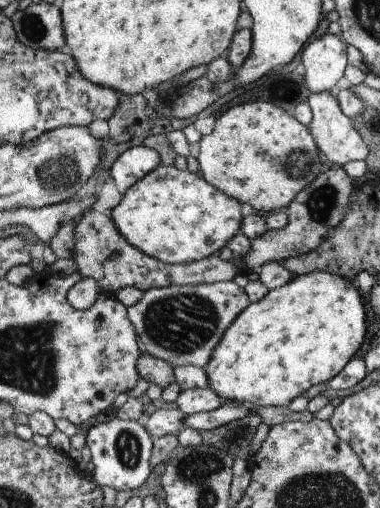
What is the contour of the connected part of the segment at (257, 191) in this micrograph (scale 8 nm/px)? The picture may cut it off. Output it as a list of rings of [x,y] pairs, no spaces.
[[[264,101],[229,107],[228,111],[216,120],[212,132],[201,137],[197,160],[200,164],[199,174],[205,177],[210,185],[216,186],[222,193],[239,202],[248,203],[264,216],[270,214],[270,211],[287,207],[297,193],[312,182],[324,168],[324,158],[309,127],[302,125],[281,107]]]

